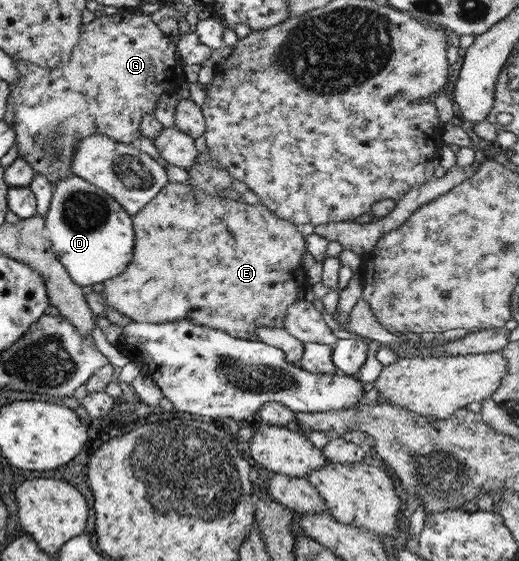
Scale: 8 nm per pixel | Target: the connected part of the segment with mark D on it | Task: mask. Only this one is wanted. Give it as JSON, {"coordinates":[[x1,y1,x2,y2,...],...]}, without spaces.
{"coordinates":[[72,174,55,181,51,200,43,217,44,227,56,261,76,285,87,288,116,277,132,261,133,227,131,215,106,194]]}

